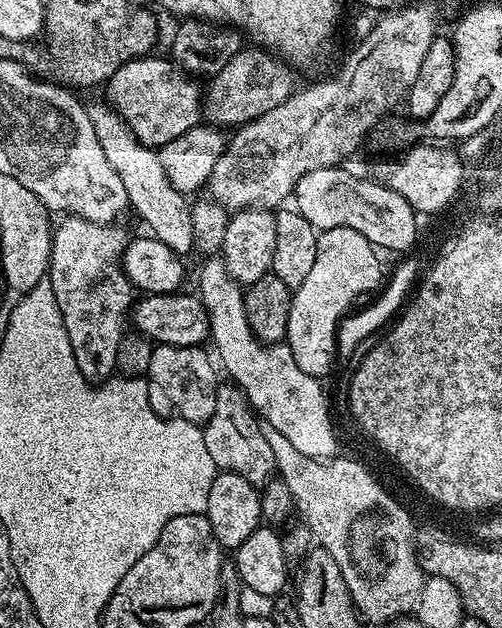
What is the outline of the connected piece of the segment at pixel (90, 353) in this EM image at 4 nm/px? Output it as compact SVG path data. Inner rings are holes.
M72 214L66 215L61 225L52 229L53 245L49 247L49 271L47 278L59 302L59 314L63 314L63 326L75 354L75 362L89 383L96 386L117 372L117 355L121 340L127 334L127 321L135 303L135 289L125 276L125 269L118 266L131 239L116 223L96 224Z

